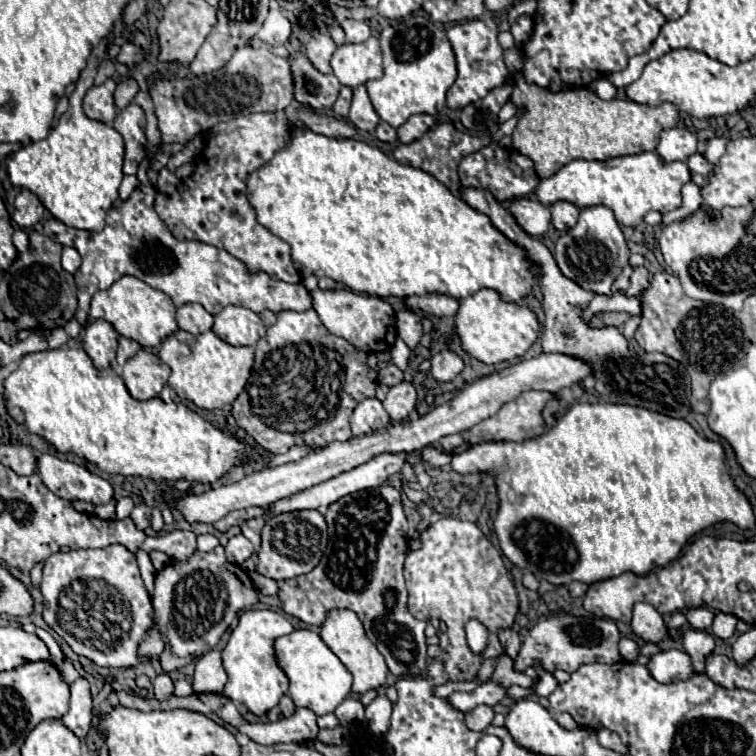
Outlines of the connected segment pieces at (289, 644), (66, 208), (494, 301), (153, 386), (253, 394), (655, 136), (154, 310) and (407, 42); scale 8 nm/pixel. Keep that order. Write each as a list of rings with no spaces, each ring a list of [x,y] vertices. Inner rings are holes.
[[[293,630],[275,640],[275,658],[289,678],[289,692],[297,708],[309,708],[317,716],[333,712],[351,692],[351,672],[329,650],[329,646],[311,630]]]
[[[91,56],[87,68],[79,76],[77,88],[69,98],[69,110],[59,118],[57,126],[41,142],[23,146],[5,158],[7,174],[13,186],[31,190],[43,206],[63,224],[81,230],[101,230],[105,226],[105,212],[117,200],[117,188],[123,172],[123,138],[121,134],[103,124],[87,118],[81,108],[85,92],[93,86],[101,58]]]
[[[479,290],[461,300],[461,310],[455,316],[455,330],[461,346],[485,364],[497,364],[513,358],[521,358],[531,344],[539,338],[537,314],[517,302],[505,302],[495,290]]]
[[[139,350],[129,358],[121,370],[121,378],[135,400],[151,400],[165,386],[171,368],[163,364],[155,354]]]
[[[287,310],[287,312],[277,314],[277,324],[273,324],[271,328],[267,328],[267,336],[257,342],[257,346],[255,346],[255,364],[253,364],[251,378],[249,378],[249,382],[247,382],[247,386],[245,386],[245,392],[241,392],[241,394],[237,396],[237,400],[233,402],[233,410],[231,410],[231,412],[233,412],[233,418],[235,418],[237,426],[243,428],[261,448],[265,448],[269,454],[285,454],[285,452],[287,452],[289,448],[293,448],[293,446],[311,446],[311,442],[313,442],[313,446],[319,448],[319,446],[327,446],[327,444],[337,442],[337,440],[339,440],[339,442],[349,440],[349,438],[351,438],[349,416],[351,416],[351,412],[355,410],[355,406],[357,406],[361,400],[375,396],[375,388],[377,388],[377,372],[369,368],[369,364],[367,364],[367,354],[363,354],[361,350],[355,350],[347,340],[333,336],[333,334],[323,326],[323,322],[321,322],[319,316],[315,314],[315,310],[305,310],[305,312],[291,312],[291,310]]]
[[[519,48],[505,52],[507,68],[517,74],[517,84],[511,94],[513,106],[521,112],[513,132],[513,148],[531,158],[539,178],[555,174],[555,164],[565,166],[571,160],[609,160],[625,154],[639,154],[655,150],[659,144],[659,130],[675,128],[679,124],[679,110],[665,102],[659,106],[637,104],[633,100],[601,100],[589,88],[549,92],[547,88],[527,84],[519,78]]]
[[[121,276],[107,290],[97,290],[93,294],[87,322],[99,318],[107,320],[117,330],[117,334],[133,338],[145,348],[159,348],[161,342],[179,328],[175,322],[175,304],[171,302],[171,298],[167,298],[167,294],[159,290],[153,290],[135,276]]]
[[[409,16],[387,26],[379,42],[385,74],[365,84],[379,118],[397,128],[413,114],[439,114],[439,110],[445,108],[445,92],[457,74],[455,54],[451,54],[451,44],[443,28],[425,16]]]

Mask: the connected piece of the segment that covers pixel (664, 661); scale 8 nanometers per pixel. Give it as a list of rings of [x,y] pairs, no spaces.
[[[677,648],[651,656],[651,662],[647,668],[651,670],[653,678],[659,682],[679,682],[695,674],[689,654]]]

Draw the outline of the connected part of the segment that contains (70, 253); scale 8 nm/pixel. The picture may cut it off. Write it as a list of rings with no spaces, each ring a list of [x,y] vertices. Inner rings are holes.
[[[65,246],[63,248],[63,268],[67,270],[67,272],[77,272],[77,268],[81,266],[81,258],[79,258],[79,252],[75,250],[75,248],[69,248],[69,246]]]

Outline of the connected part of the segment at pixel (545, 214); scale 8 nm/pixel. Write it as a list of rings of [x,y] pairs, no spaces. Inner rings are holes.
[[[517,198],[509,206],[511,216],[515,222],[529,234],[529,236],[543,236],[551,224],[551,212],[535,198]]]

